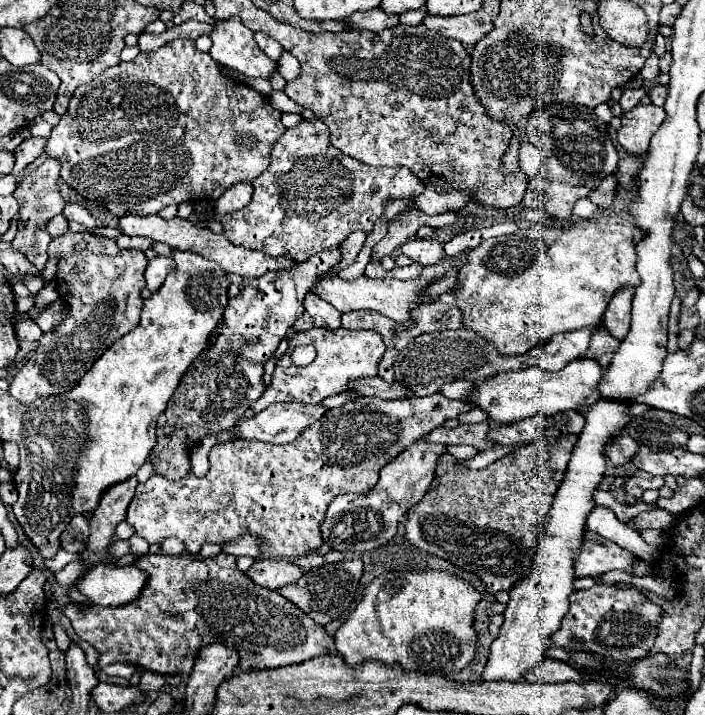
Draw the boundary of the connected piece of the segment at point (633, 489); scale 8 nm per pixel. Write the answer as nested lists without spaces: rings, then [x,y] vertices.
[[[640,471],[630,477],[626,481],[626,493],[634,495],[636,499],[642,497],[642,493],[646,490],[660,489],[665,485],[664,478],[660,476],[650,476],[650,474],[645,471]]]

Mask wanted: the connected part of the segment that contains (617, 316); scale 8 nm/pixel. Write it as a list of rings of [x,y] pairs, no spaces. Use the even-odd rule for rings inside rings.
[[[624,289],[616,293],[616,297],[612,297],[612,301],[608,303],[602,325],[608,329],[608,333],[612,333],[612,337],[624,339],[624,335],[628,333],[632,297],[634,297],[634,289]]]

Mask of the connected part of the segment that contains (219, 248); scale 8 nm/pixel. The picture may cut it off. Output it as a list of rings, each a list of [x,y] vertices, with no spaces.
[[[124,215],[124,217],[120,217],[120,227],[122,227],[122,231],[126,235],[148,237],[152,241],[166,243],[172,249],[194,249],[196,253],[202,253],[206,259],[216,261],[226,273],[238,273],[238,275],[248,275],[248,277],[262,277],[264,273],[280,271],[280,269],[290,269],[294,265],[292,257],[288,257],[288,255],[270,257],[270,255],[266,255],[262,251],[248,251],[244,247],[236,247],[236,245],[228,243],[224,235],[214,233],[210,229],[196,227],[188,219],[180,219],[180,217],[174,217],[174,219],[168,219],[166,221],[160,215],[146,215],[146,217],[140,217],[140,215]]]

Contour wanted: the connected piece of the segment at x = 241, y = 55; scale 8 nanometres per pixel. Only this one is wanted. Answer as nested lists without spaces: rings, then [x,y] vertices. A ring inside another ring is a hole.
[[[238,17],[218,21],[210,39],[214,43],[210,49],[212,59],[228,69],[246,73],[246,77],[270,79],[278,69],[278,63],[262,53],[254,41],[254,33]]]

